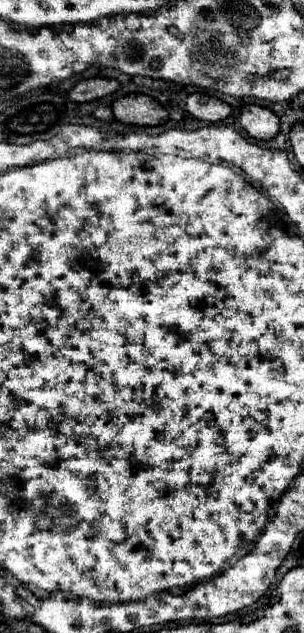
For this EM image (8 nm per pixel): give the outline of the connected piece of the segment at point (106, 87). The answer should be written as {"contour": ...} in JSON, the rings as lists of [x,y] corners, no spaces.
{"contour":[[[84,79],[80,81],[72,91],[70,91],[70,99],[76,103],[86,103],[86,101],[94,101],[100,97],[106,97],[110,93],[114,93],[120,87],[120,83],[116,79]]]}

